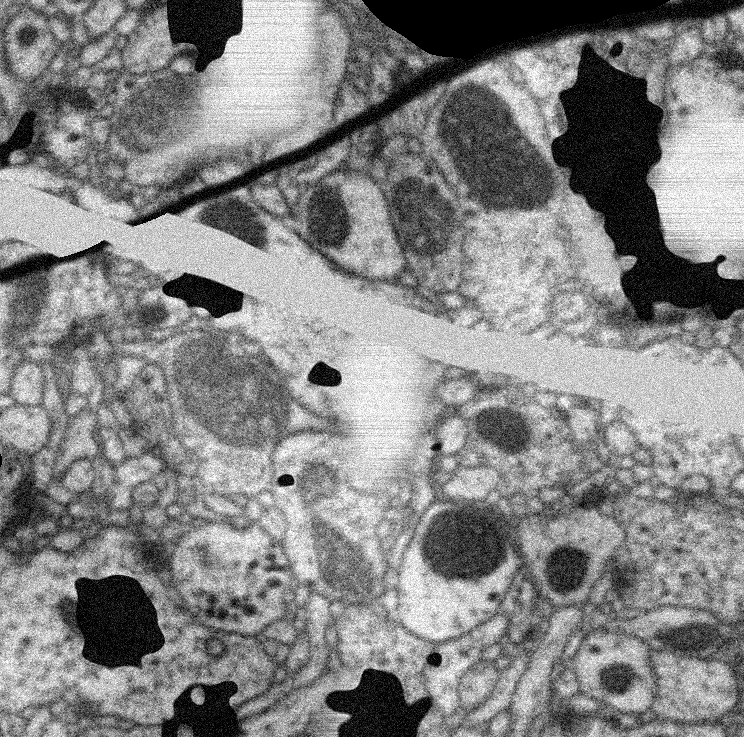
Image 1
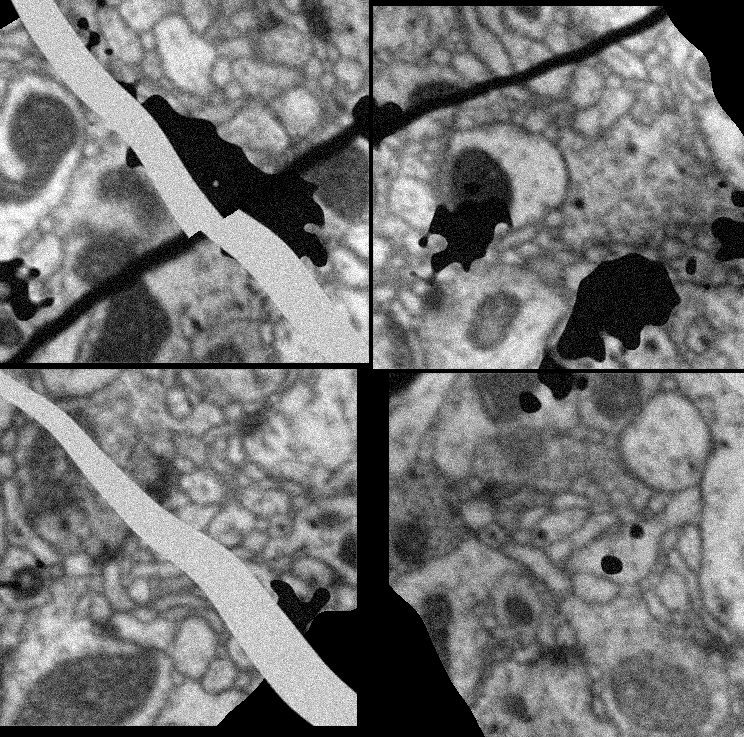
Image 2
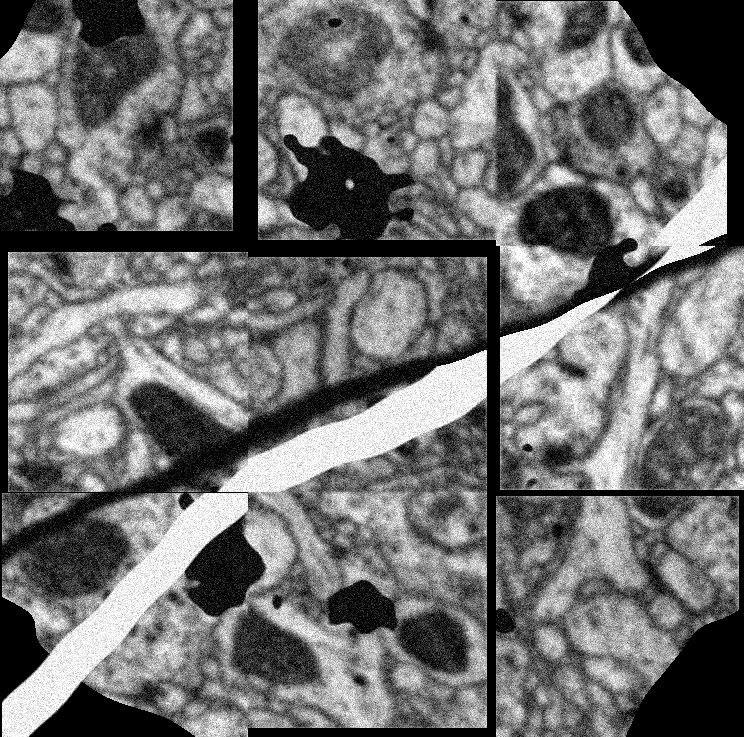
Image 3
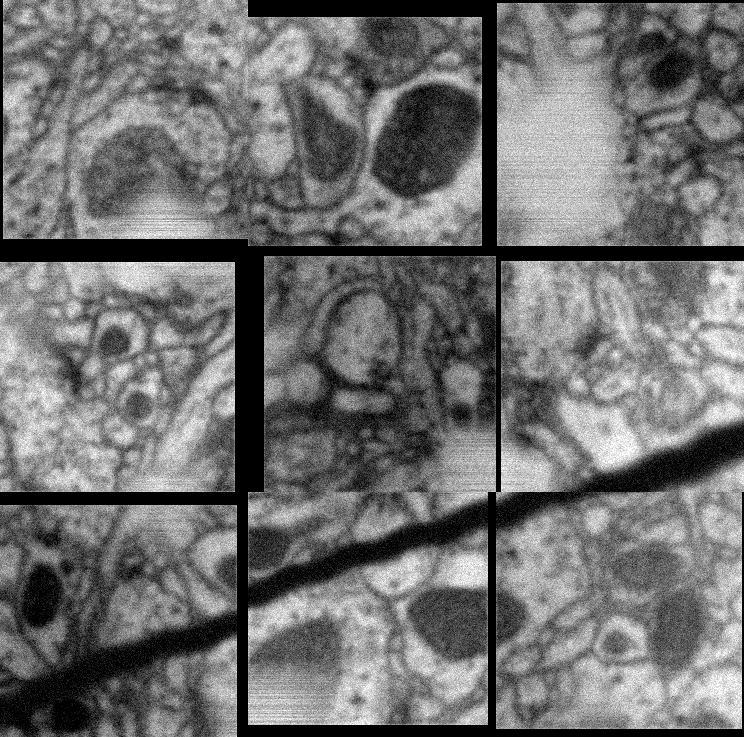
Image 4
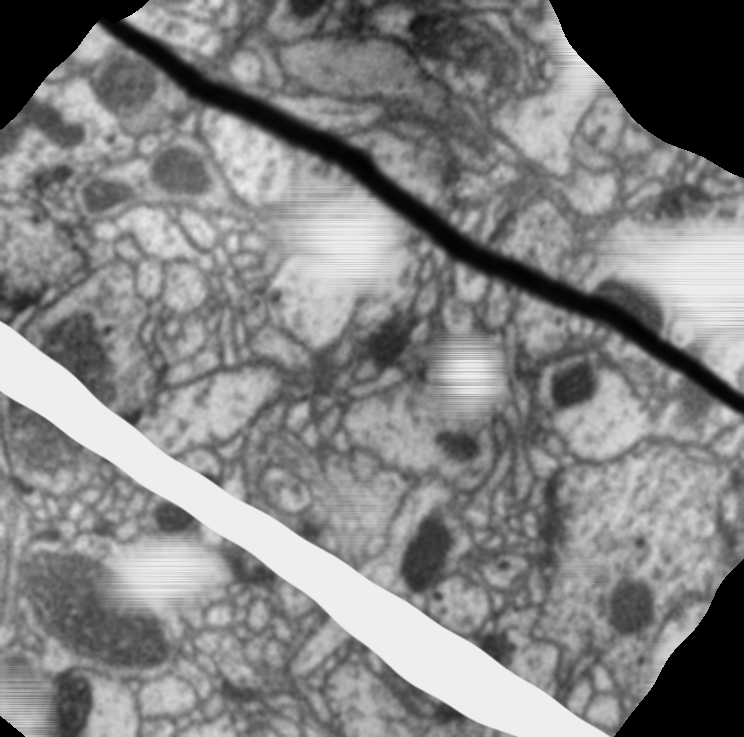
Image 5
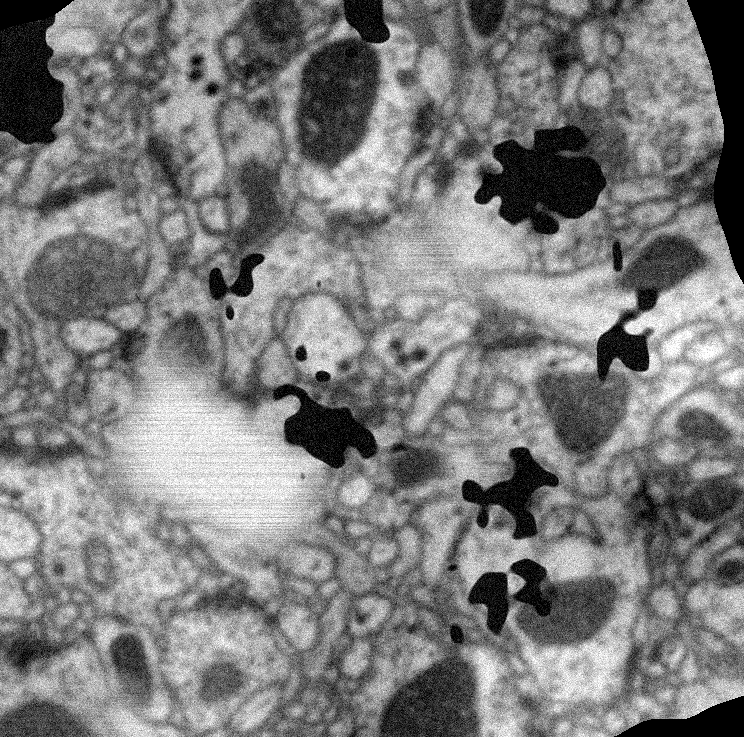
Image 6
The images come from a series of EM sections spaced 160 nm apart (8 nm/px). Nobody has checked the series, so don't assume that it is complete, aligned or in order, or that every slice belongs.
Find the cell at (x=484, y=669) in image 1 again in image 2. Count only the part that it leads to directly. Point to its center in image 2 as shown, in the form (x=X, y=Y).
(x=588, y=83)

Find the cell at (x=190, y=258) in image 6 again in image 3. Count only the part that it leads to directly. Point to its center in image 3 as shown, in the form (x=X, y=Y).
(x=581, y=234)

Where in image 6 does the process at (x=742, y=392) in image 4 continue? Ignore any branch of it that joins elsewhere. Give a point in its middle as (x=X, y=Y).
(x=651, y=214)

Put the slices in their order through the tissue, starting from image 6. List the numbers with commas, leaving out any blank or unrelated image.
6, 4, 3, 5, 2, 1

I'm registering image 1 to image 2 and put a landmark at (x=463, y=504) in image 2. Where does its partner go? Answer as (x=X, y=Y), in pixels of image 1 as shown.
(x=411, y=70)

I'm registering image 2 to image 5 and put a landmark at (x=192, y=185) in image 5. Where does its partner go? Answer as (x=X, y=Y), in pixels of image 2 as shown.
(x=535, y=514)

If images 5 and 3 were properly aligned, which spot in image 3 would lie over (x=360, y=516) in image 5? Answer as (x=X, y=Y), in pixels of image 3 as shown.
(x=211, y=352)

